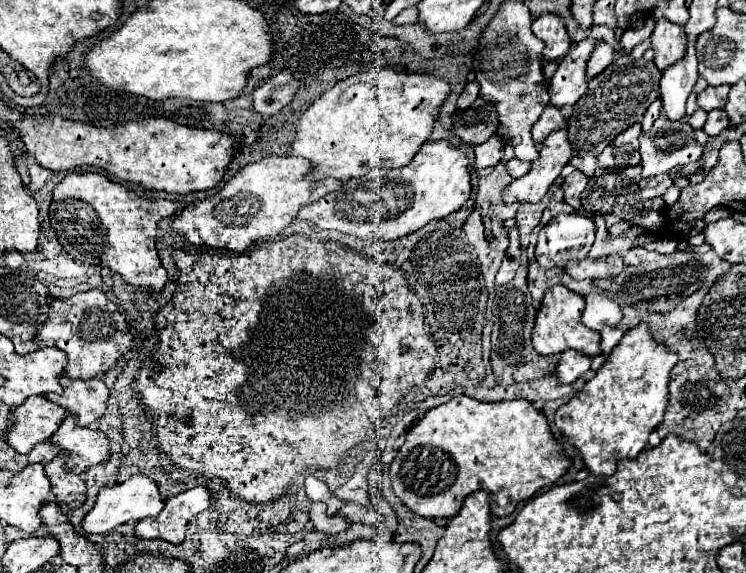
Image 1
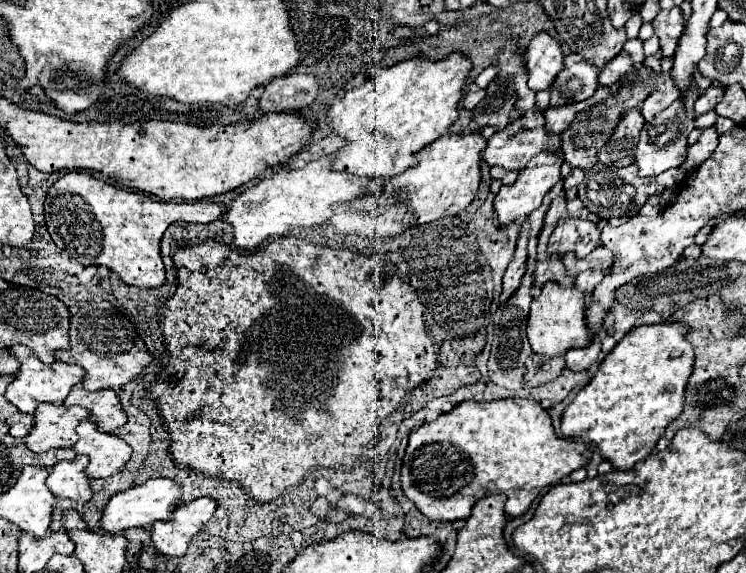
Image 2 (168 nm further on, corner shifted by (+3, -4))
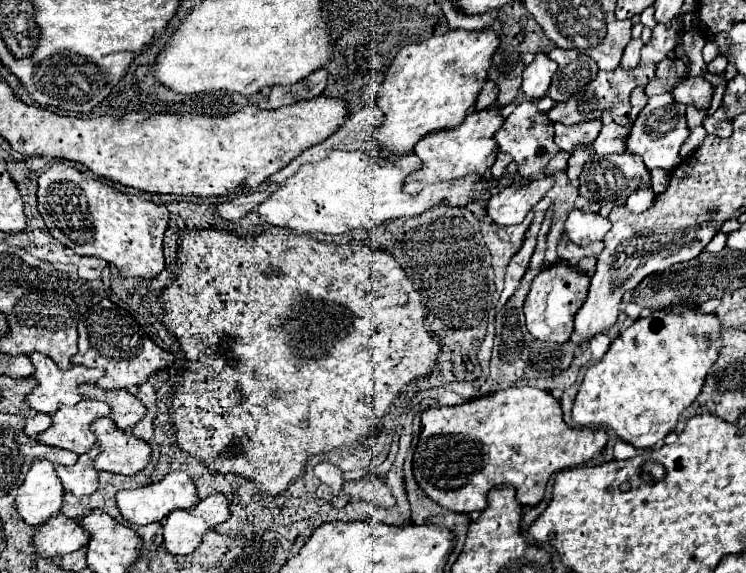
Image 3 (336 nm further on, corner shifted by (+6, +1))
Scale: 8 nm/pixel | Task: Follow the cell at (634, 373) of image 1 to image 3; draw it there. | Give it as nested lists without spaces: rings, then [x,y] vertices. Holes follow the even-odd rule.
[[[680,300],[675,306],[652,312],[652,316],[638,318],[612,342],[604,358],[588,368],[572,408],[572,420],[586,428],[612,428],[634,448],[654,448],[662,444],[666,434],[676,428],[678,416],[696,400],[714,360],[718,360],[722,330],[724,324],[716,314],[698,312],[690,300]]]

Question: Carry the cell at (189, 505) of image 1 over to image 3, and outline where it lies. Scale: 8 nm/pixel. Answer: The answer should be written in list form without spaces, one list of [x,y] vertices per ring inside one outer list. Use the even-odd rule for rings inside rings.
[[[212,494],[192,510],[174,510],[164,522],[164,548],[170,554],[190,554],[202,542],[202,536],[216,524],[230,518],[228,500],[222,494]]]

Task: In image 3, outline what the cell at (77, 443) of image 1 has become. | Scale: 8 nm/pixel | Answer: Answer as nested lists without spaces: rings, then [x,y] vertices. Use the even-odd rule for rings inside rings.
[[[100,418],[92,424],[102,454],[94,466],[102,472],[114,472],[122,476],[134,476],[150,462],[152,448],[148,442],[136,438],[132,432],[120,430],[112,418]]]

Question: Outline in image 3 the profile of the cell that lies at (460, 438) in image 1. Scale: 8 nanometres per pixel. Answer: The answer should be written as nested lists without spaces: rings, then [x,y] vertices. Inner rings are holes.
[[[512,386],[512,388],[506,388],[506,390],[498,390],[490,396],[484,396],[484,398],[478,398],[478,400],[470,400],[470,402],[464,402],[460,406],[430,406],[424,414],[422,414],[422,434],[420,434],[420,442],[416,446],[416,452],[414,452],[414,478],[416,482],[420,484],[420,488],[440,506],[452,510],[452,512],[482,512],[488,504],[486,496],[490,492],[490,488],[494,486],[500,486],[500,484],[506,484],[506,486],[514,486],[516,492],[518,492],[518,500],[520,504],[524,506],[536,506],[542,498],[544,498],[544,492],[546,492],[546,484],[550,480],[552,474],[560,472],[560,470],[566,470],[570,466],[580,466],[582,462],[594,458],[608,442],[608,434],[598,428],[598,430],[592,430],[592,428],[570,428],[564,420],[562,420],[562,406],[560,406],[560,400],[556,400],[548,390],[540,390],[540,388],[532,388],[532,386]]]

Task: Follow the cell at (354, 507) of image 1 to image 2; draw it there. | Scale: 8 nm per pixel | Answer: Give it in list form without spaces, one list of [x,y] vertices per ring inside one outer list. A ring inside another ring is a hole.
[[[343,495],[337,503],[339,509],[343,509],[345,513],[349,515],[365,515],[365,517],[375,517],[377,513],[377,505],[373,505],[371,501],[365,501],[361,497],[355,497],[355,495]]]

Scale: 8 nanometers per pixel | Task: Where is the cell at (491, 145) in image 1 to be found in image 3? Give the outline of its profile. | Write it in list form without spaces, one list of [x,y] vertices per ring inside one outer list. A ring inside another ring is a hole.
[[[522,102],[516,106],[516,110],[506,118],[504,126],[496,132],[496,142],[498,142],[498,148],[506,154],[512,154],[514,162],[518,164],[518,172],[524,176],[524,178],[532,178],[538,170],[544,170],[546,164],[552,160],[554,154],[558,154],[558,146],[554,150],[554,126],[552,126],[552,120],[538,112],[536,108],[536,102]]]

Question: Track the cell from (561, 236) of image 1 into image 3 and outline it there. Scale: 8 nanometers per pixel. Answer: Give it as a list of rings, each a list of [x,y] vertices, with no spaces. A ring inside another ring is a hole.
[[[572,210],[566,220],[566,234],[578,246],[588,246],[594,240],[604,240],[610,228],[612,228],[610,220],[594,212]]]

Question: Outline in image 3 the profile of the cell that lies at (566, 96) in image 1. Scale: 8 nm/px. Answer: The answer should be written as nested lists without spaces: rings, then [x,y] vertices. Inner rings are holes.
[[[554,48],[548,56],[558,64],[558,70],[552,76],[552,84],[548,92],[548,96],[554,102],[566,102],[598,74],[598,66],[586,54]]]

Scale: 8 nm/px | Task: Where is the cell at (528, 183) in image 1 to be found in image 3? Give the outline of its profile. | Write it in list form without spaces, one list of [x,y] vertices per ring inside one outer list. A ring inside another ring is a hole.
[[[550,176],[532,180],[522,188],[516,186],[506,186],[498,194],[494,194],[486,206],[488,216],[500,224],[500,226],[510,226],[510,224],[520,224],[526,214],[546,196],[546,192],[552,188],[554,180]]]

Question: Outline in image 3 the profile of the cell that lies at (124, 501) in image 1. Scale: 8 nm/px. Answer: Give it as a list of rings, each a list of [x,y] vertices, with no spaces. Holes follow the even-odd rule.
[[[172,472],[164,480],[156,484],[148,484],[138,490],[120,490],[116,494],[118,508],[124,516],[124,520],[132,524],[152,524],[164,520],[170,512],[174,510],[190,510],[198,504],[198,494],[196,494],[196,484],[186,472]]]

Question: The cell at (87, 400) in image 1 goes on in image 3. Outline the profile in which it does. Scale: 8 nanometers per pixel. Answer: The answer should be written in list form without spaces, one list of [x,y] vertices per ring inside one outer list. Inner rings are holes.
[[[84,384],[84,386],[80,386],[80,392],[84,394],[84,398],[108,402],[112,408],[110,418],[116,422],[116,426],[120,430],[128,430],[128,428],[136,426],[146,414],[144,402],[138,400],[128,390],[102,390],[94,384]]]

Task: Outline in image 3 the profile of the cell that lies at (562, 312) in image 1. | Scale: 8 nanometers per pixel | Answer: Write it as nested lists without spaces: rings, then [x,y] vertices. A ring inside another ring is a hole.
[[[552,264],[544,268],[530,286],[530,292],[524,300],[524,314],[526,314],[526,326],[528,332],[542,342],[558,342],[564,344],[570,340],[572,330],[574,330],[574,316],[578,308],[582,308],[586,300],[586,292],[590,286],[590,276],[580,270],[572,268],[568,264]]]

